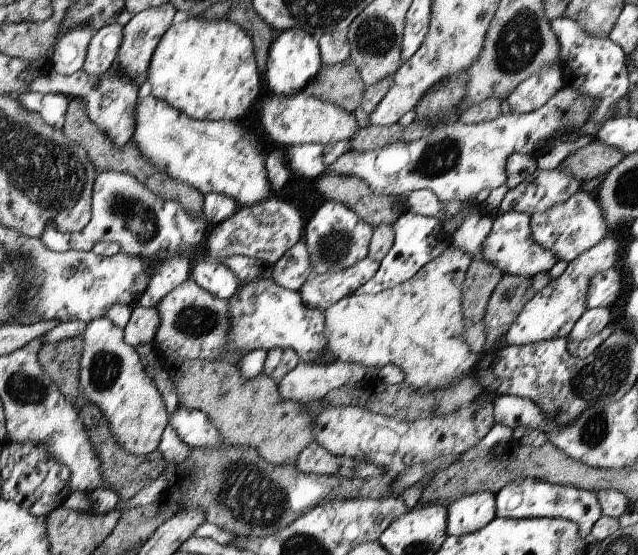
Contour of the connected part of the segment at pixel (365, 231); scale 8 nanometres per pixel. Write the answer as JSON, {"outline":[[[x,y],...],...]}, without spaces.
{"outline":[[[338,201],[323,203],[304,225],[303,240],[310,253],[312,274],[342,273],[369,255],[373,226],[358,217],[350,206]]]}

